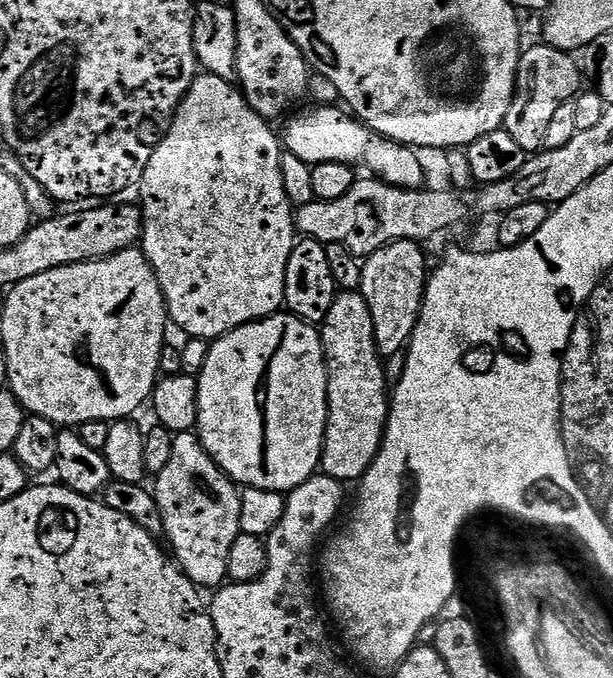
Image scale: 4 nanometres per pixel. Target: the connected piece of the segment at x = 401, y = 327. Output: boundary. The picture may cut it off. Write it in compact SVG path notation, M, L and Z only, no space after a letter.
M393 240L378 251L371 252L363 261L362 282L359 293L366 306L370 306L370 318L374 322L376 348L381 357L404 352L412 342L412 335L424 305L424 285L430 275L430 264L424 261L424 252L414 240Z

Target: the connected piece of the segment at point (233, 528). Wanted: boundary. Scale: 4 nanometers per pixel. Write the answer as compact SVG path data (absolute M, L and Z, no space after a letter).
M195 431L175 433L174 454L170 454L170 462L165 468L161 472L155 473L154 480L156 480L156 488L154 487L156 505L162 514L162 526L164 527L163 539L168 540L167 547L174 557L175 563L197 588L201 590L219 589L228 580L230 546L234 546L234 538L238 538L241 533L241 489L236 481L230 479L215 464L211 454L202 446L200 437Z

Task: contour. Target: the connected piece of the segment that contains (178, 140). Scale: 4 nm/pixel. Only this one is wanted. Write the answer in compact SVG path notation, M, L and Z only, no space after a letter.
M211 74L197 75L190 86L184 100L176 107L176 114L168 126L167 132L160 137L160 142L152 152L150 162L140 179L139 207L142 209L142 251L150 262L154 274L160 283L164 295L164 304L168 308L168 318L185 333L185 337L209 342L225 336L256 320L264 320L268 316L275 316L285 307L284 291L286 290L286 262L290 262L292 248L296 245L298 233L296 231L296 217L294 205L290 198L286 198L286 186L282 186L282 140L273 125L264 117L259 116L248 104L243 91L233 81L223 80Z

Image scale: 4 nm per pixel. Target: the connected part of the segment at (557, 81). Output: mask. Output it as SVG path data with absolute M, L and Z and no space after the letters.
M547 42L539 43L533 48L525 47L520 53L514 94L502 125L526 154L535 154L544 148L546 129L550 127L558 106L567 100L575 100L582 88L582 68L577 57L575 60L571 51L553 48Z

